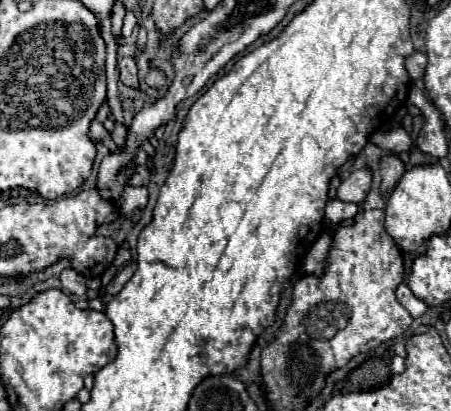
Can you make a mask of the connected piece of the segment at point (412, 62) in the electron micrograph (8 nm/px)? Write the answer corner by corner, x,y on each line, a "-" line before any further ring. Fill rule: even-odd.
415,51
413,55
407,57
407,61
405,61
405,69
407,69
411,81
417,81
417,79
423,77
425,65
427,65
427,55
421,53
421,51

